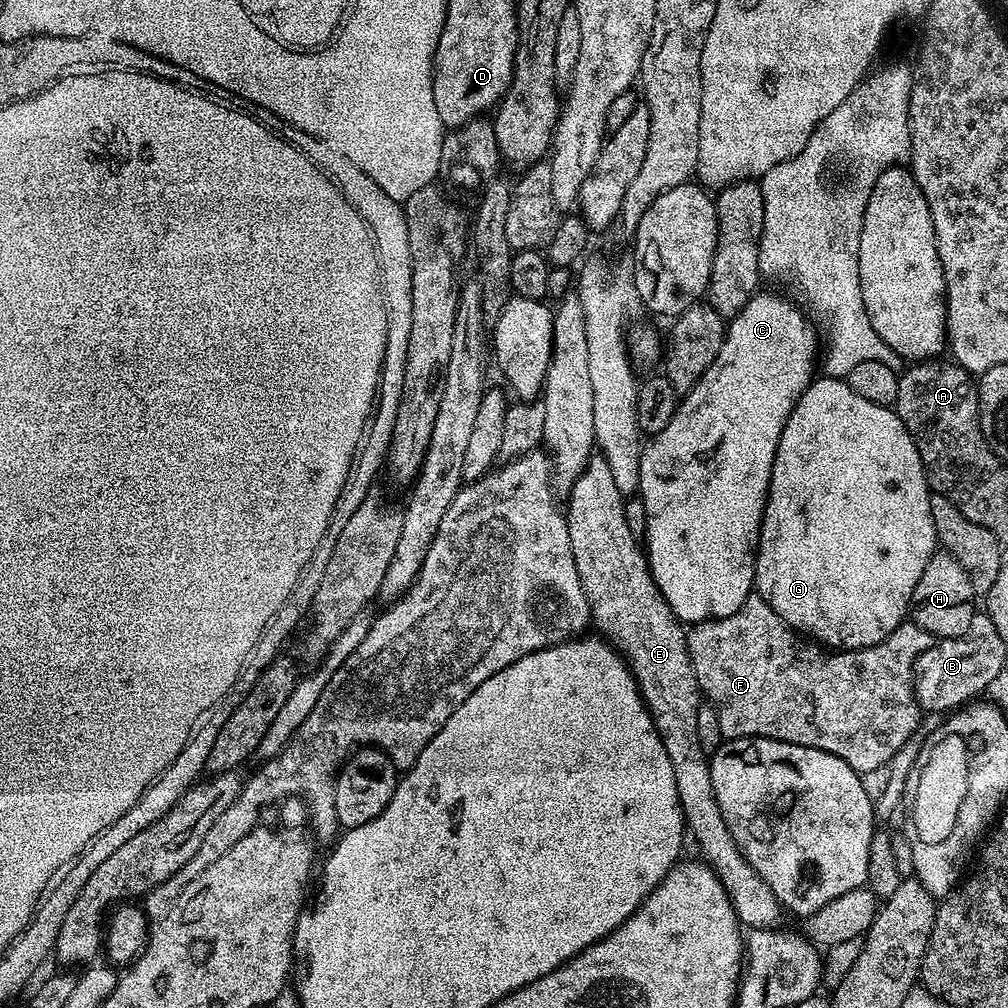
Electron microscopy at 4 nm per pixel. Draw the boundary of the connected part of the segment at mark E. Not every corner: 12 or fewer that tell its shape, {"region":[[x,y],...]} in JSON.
{"region":[[610,462],[566,494],[591,623],[666,746],[684,823],[741,925],[782,906],[738,850],[698,742],[686,628]]}

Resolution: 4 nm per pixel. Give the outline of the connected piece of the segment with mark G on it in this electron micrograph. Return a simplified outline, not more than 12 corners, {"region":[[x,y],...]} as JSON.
{"region":[[821,375],[774,454],[755,595],[832,650],[938,550],[889,405]]}

